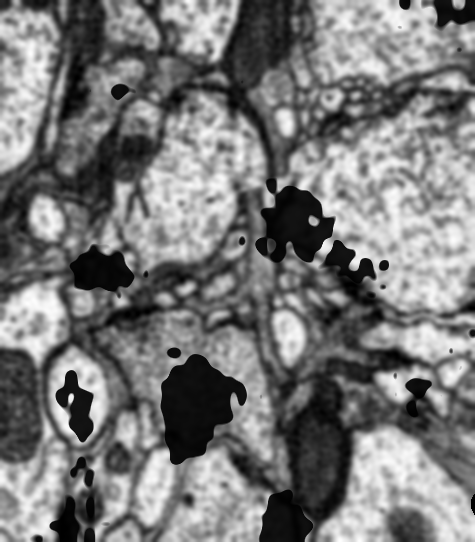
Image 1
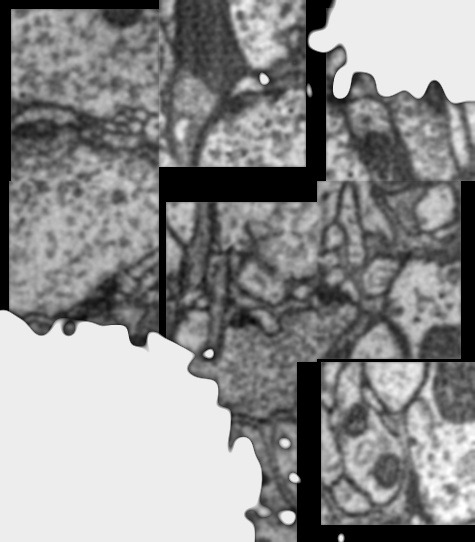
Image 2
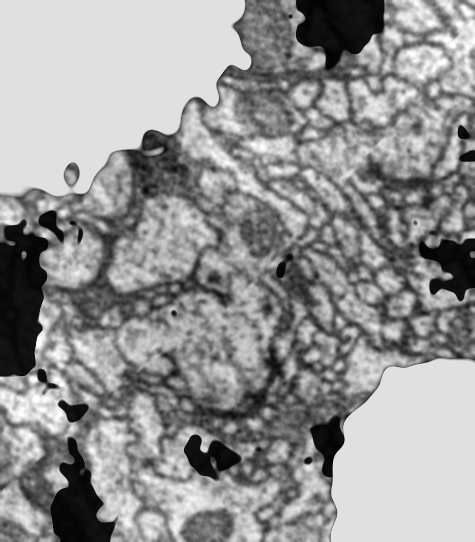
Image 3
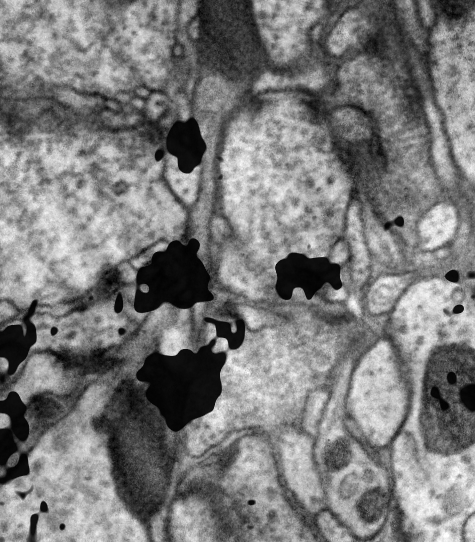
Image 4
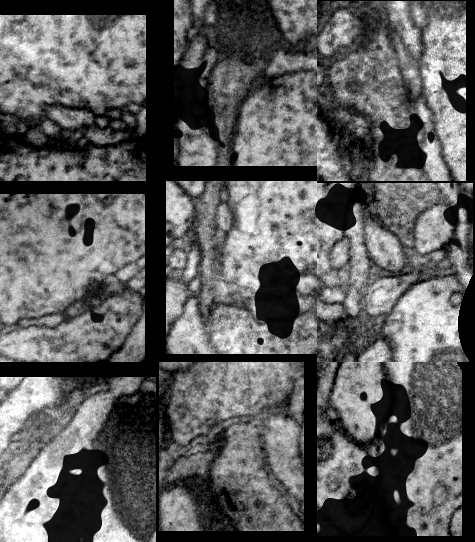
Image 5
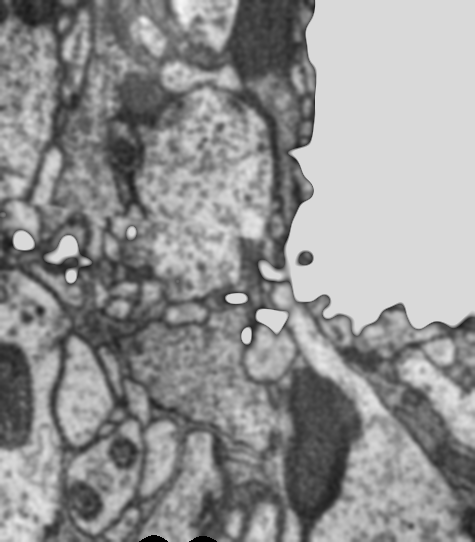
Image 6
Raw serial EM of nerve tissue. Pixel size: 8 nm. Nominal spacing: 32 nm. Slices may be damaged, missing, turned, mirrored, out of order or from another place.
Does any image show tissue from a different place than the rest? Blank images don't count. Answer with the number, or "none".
3

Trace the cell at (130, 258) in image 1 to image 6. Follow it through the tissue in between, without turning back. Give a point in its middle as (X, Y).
(111, 249)

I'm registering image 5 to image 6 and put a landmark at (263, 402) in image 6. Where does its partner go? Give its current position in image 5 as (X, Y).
(178, 395)

